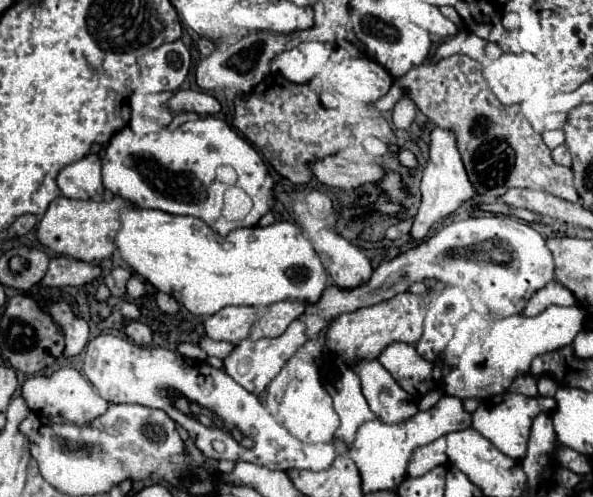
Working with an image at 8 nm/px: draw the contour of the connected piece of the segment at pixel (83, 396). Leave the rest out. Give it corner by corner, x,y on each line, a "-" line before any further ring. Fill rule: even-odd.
63,367
49,377
39,375
39,377
27,379
21,387
21,397
25,399
27,407
31,411
35,411
37,415
61,417
61,419
77,423
77,425
85,425
85,423
93,421
95,417
103,415
109,407
109,403
99,397
99,393
91,387
91,383
77,369
71,369
71,367

